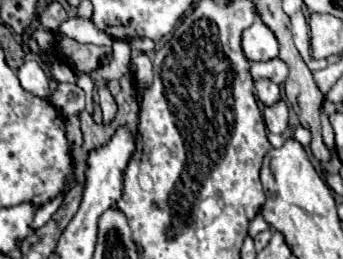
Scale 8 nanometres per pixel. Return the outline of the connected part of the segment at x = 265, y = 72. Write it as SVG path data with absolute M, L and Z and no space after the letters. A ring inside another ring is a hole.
M268 59L262 63L252 63L252 77L260 79L260 77L268 77L274 83L282 83L288 77L288 65L282 59Z

